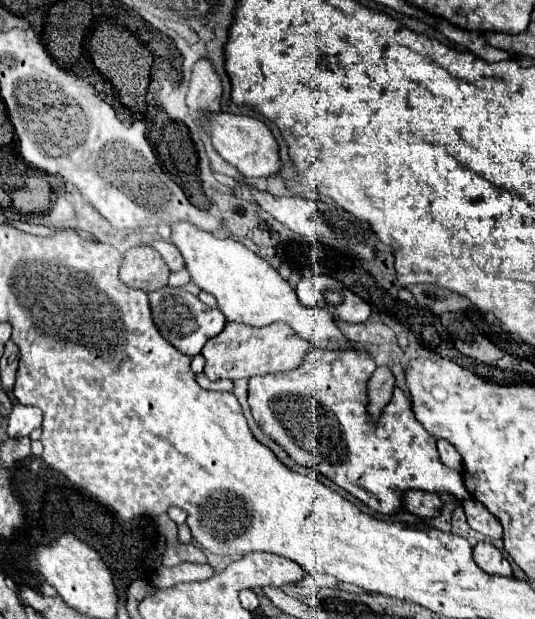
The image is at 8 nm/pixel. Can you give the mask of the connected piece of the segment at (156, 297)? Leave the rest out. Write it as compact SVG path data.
M165 286L161 290L149 292L149 304L153 312L153 322L163 334L165 340L169 340L177 350L181 350L187 356L195 356L201 352L203 344L219 334L225 326L225 316L217 308L207 308L197 296L181 290L181 288L171 288Z

